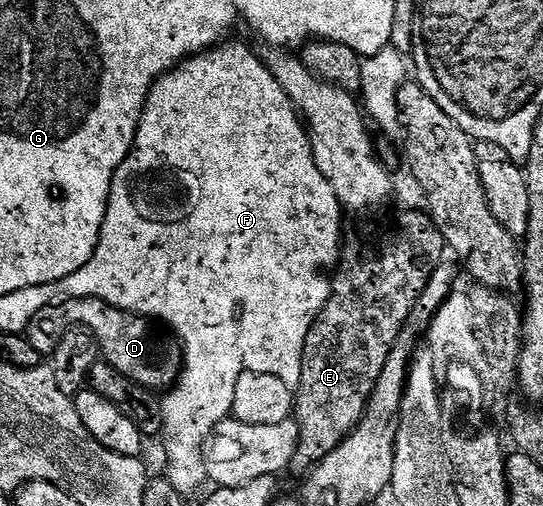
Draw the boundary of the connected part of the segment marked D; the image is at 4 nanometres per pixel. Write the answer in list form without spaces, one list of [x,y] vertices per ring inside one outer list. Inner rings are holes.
[[[66,299],[64,303],[52,303],[51,306],[41,309],[37,317],[33,317],[25,334],[40,357],[51,357],[61,345],[69,324],[88,327],[99,343],[105,362],[113,365],[113,369],[125,373],[125,377],[137,381],[142,387],[163,393],[179,382],[179,376],[183,373],[182,346],[171,337],[159,339],[158,333],[151,328],[154,327],[152,320],[134,315],[132,311],[117,309],[100,299]]]

